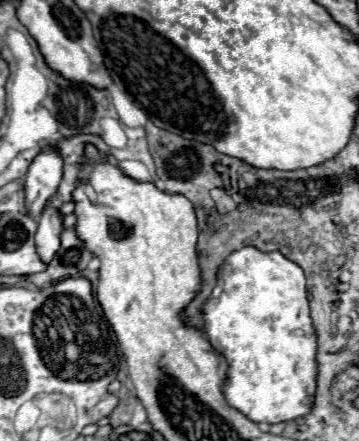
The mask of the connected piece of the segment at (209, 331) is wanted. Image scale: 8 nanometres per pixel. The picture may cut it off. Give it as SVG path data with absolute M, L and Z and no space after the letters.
M241 248L233 252L219 268L217 286L203 306L205 334L211 346L221 352L229 364L229 374L223 386L229 406L243 412L253 422L279 424L307 416L315 404L317 392L317 330L309 312L307 288L303 270L287 260L281 252L263 254L257 248Z

